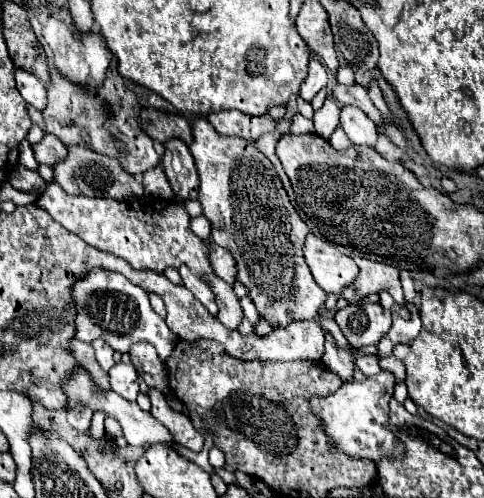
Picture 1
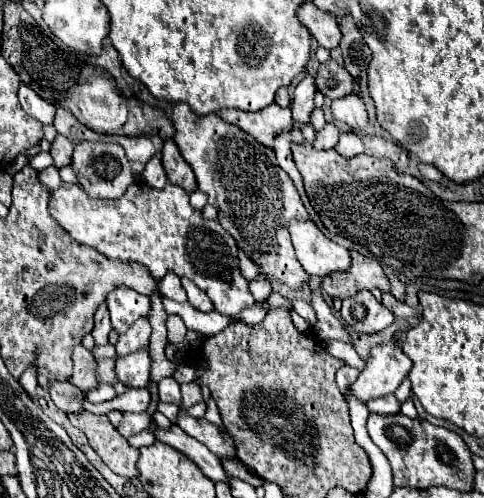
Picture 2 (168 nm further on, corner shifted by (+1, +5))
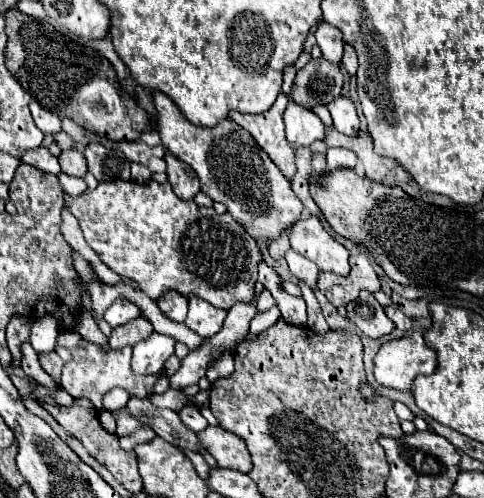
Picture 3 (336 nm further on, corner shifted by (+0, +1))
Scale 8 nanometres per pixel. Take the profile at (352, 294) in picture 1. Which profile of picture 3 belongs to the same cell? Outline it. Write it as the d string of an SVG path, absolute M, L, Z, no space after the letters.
M352 254L350 266L348 276L338 276L332 272L318 274L318 290L324 292L324 296L337 308L356 300L362 290L374 293L381 289L380 280L366 254Z

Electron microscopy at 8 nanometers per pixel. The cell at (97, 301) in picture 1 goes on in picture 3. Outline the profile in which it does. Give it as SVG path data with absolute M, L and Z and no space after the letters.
M116 300L116 302L104 312L104 320L106 320L112 328L116 328L116 326L120 326L120 324L126 324L128 320L134 320L138 314L140 314L140 310L138 310L136 304L128 302L128 300Z

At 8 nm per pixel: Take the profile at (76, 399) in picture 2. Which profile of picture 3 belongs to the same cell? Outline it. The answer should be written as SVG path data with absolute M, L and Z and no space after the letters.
M22 342L20 344L20 352L22 352L22 370L28 374L28 376L32 376L38 384L42 384L42 386L46 386L46 388L50 388L50 390L56 390L58 388L58 384L52 380L52 378L48 378L46 374L42 374L42 368L40 368L40 364L38 364L38 354L34 352L34 348L30 346L30 342Z

